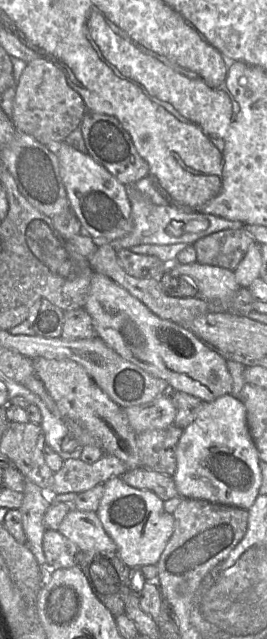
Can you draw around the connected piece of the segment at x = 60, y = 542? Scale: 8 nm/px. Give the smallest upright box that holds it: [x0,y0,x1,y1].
[43,529,81,570]

